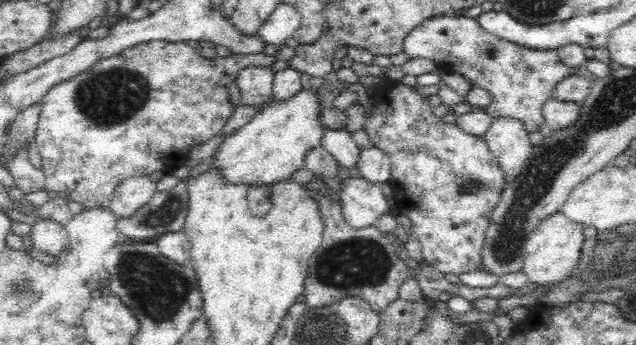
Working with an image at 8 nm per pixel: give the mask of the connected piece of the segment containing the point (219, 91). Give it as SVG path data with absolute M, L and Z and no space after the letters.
M151 40L140 42L135 46L121 50L117 55L101 59L96 62L88 71L81 72L73 78L66 79L63 82L52 86L42 98L41 112L38 116L35 140L37 142L38 153L41 155L41 170L45 175L44 190L51 195L60 195L67 200L72 200L82 204L83 208L100 208L107 209L113 193L116 188L128 178L148 177L157 171L172 170L177 163L177 158L185 156L187 152L198 144L206 143L210 138L221 132L221 129L231 118L235 105L231 103L231 94L229 93L230 82L236 80L237 72L243 70L245 66L269 66L278 63L275 56L267 56L261 53L251 54L232 54L230 57L203 58L199 55L197 48L192 48L188 43L183 41Z

